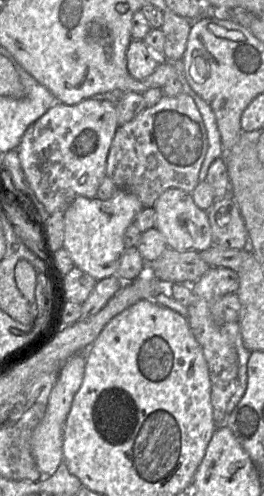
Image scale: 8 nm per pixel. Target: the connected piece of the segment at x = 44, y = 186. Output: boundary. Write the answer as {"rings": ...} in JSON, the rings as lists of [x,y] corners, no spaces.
{"rings":[[[93,97],[75,105],[56,102],[27,128],[16,150],[29,187],[49,215],[64,213],[78,196],[96,197],[118,127],[116,103]]]}

